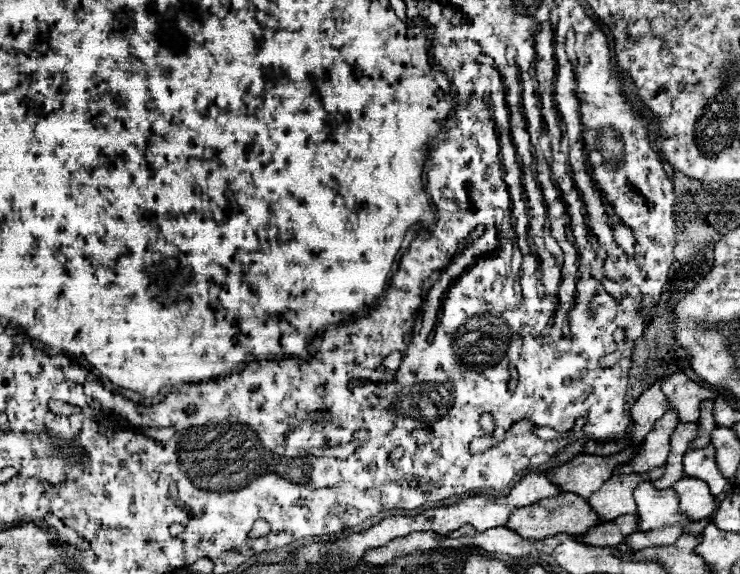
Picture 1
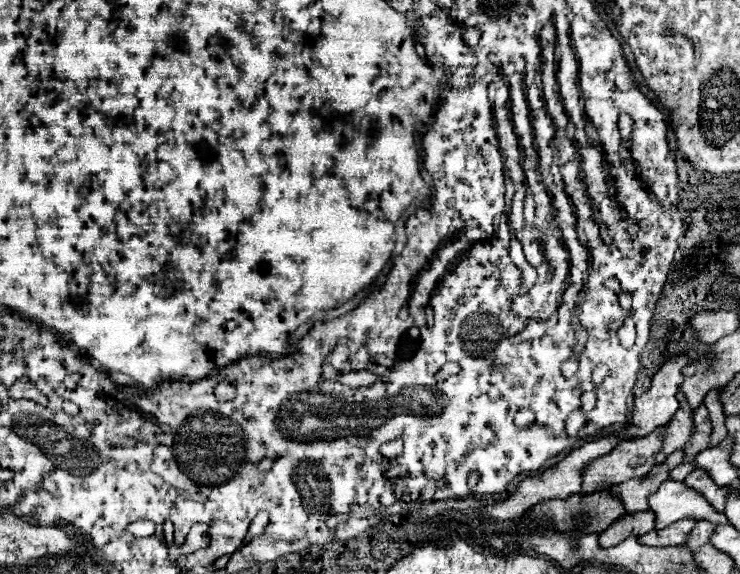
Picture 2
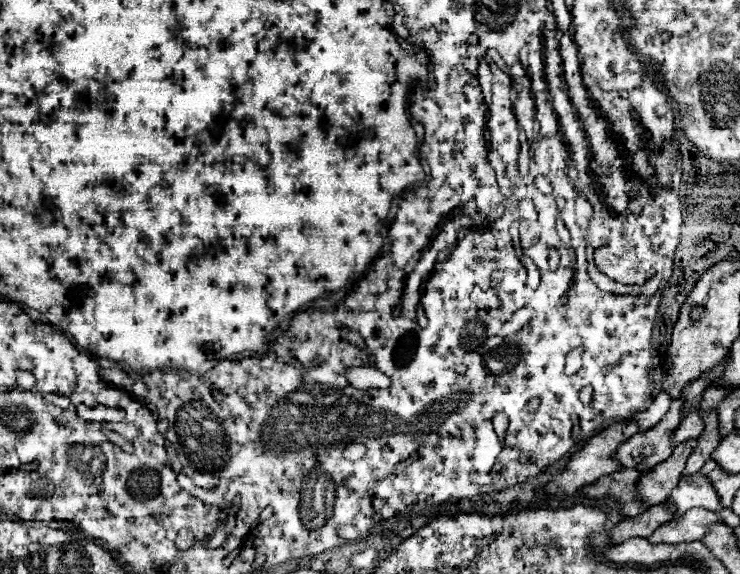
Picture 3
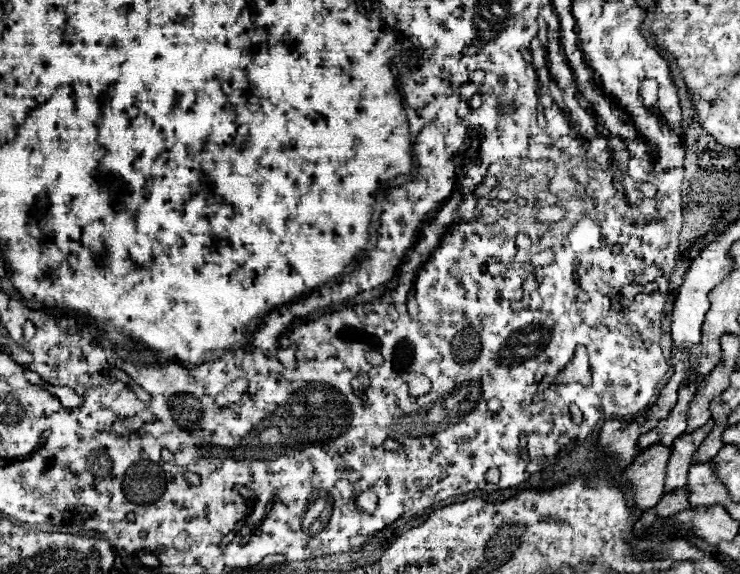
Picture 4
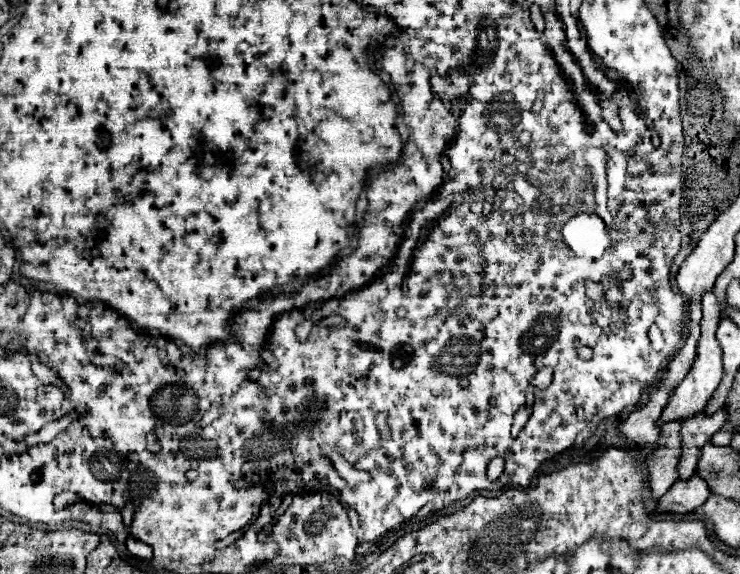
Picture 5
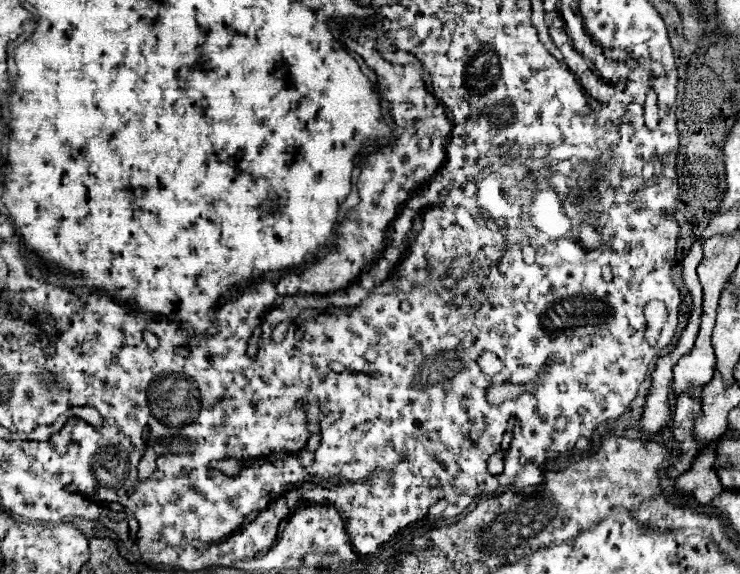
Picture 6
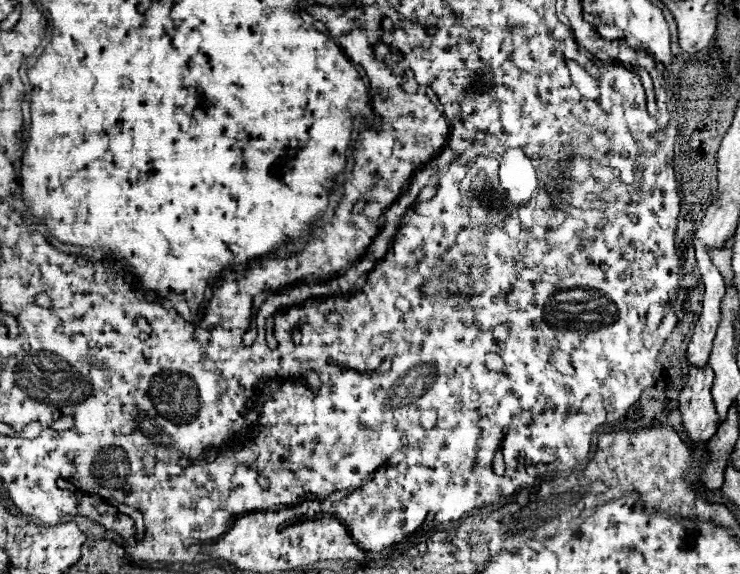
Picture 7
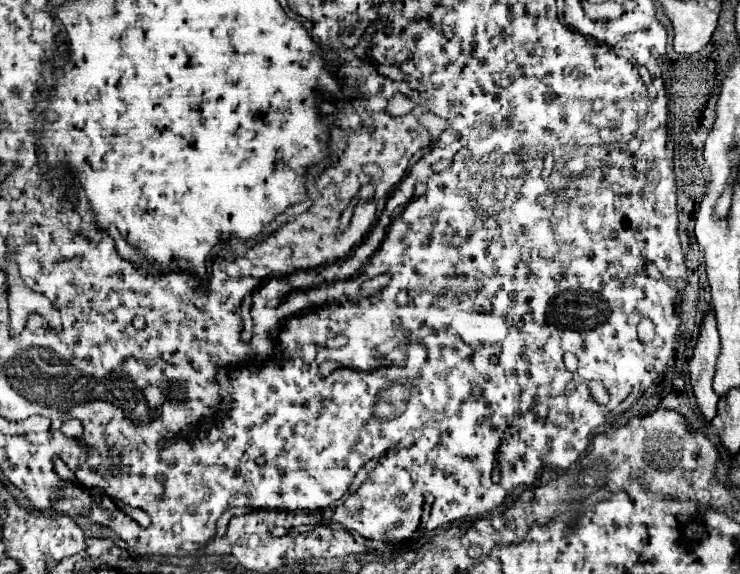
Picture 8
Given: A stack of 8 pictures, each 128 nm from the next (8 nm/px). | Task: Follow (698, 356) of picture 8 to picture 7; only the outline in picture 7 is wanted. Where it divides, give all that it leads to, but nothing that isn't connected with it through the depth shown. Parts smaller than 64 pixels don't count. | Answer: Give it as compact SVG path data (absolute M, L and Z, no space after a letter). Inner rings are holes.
M690 368L688 382L680 392L678 406L682 412L682 424L688 438L696 444L708 442L716 434L716 410L712 402L712 380L714 372L706 368Z

